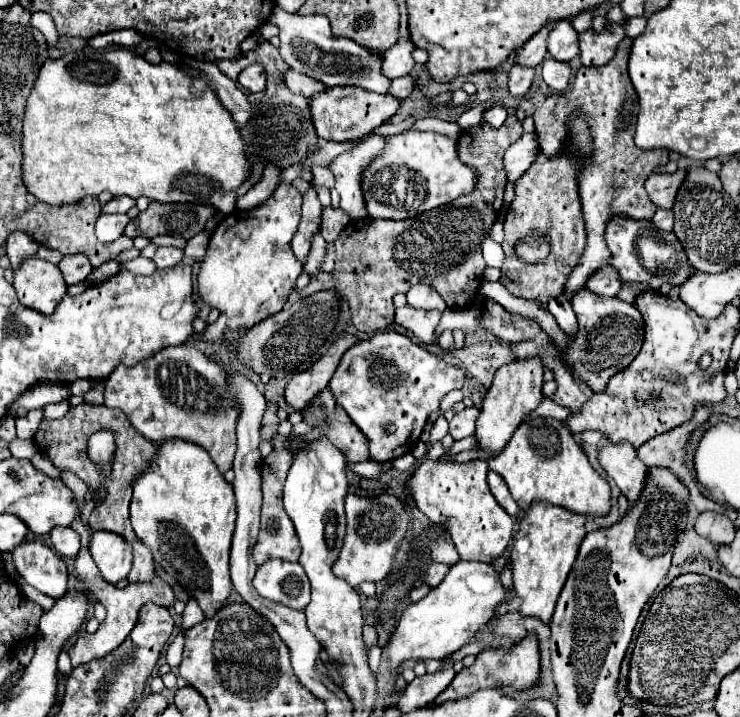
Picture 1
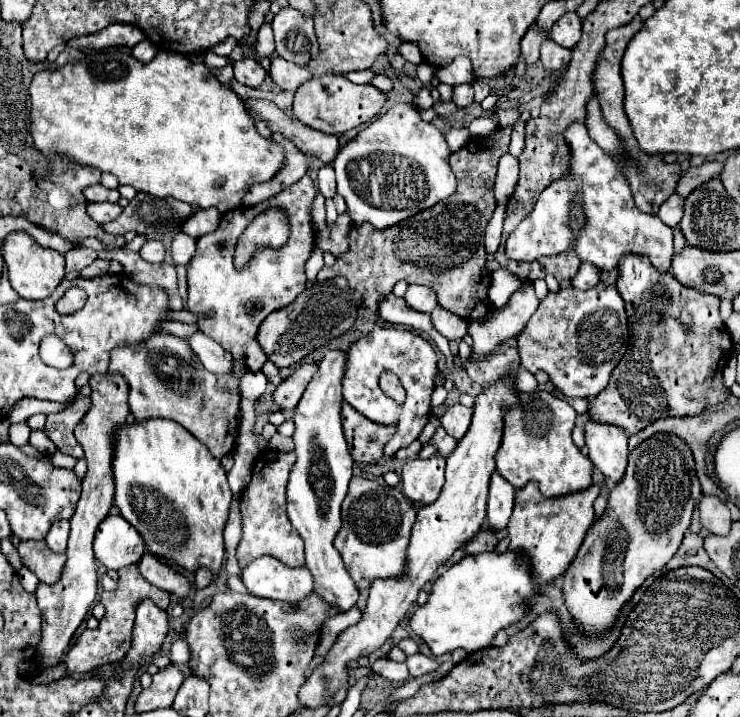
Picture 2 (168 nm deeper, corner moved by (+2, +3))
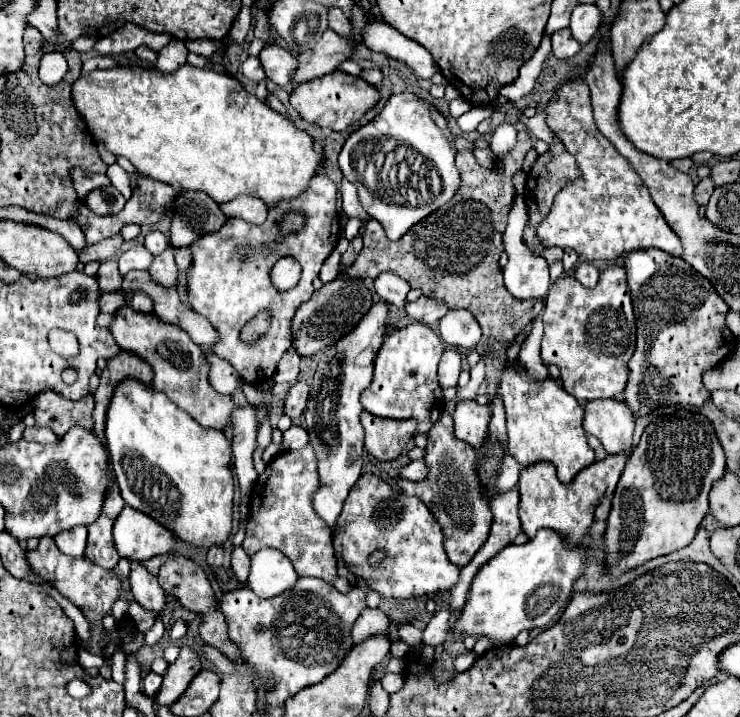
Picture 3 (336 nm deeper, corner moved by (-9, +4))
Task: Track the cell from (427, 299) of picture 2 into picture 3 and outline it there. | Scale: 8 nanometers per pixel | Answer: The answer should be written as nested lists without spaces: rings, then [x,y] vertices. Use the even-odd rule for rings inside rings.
[[[422,295],[418,301],[406,305],[408,317],[412,317],[424,325],[438,323],[446,315],[446,311],[448,311],[448,305],[444,299],[434,299],[434,297],[426,297],[426,295]]]

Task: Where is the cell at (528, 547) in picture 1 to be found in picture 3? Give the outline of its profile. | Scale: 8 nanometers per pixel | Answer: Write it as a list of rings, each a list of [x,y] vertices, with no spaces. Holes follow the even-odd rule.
[[[624,453],[616,457],[606,457],[582,469],[566,485],[558,481],[556,467],[552,463],[536,463],[524,467],[520,471],[518,487],[520,487],[520,521],[526,537],[528,539],[534,537],[538,529],[552,529],[566,541],[566,545],[570,545],[570,549],[576,549],[590,533],[590,527],[594,523],[594,511],[600,499],[614,493],[626,461],[628,459],[624,459]]]

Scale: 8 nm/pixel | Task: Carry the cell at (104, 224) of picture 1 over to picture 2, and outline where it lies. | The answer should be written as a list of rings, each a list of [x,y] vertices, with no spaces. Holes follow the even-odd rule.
[[[87,202],[87,214],[99,224],[111,222],[121,214],[119,204],[109,204],[109,202]]]

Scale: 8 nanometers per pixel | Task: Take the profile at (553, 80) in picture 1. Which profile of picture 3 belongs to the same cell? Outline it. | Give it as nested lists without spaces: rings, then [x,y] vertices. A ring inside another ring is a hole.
[[[568,29],[552,35],[552,55],[556,59],[570,59],[580,51],[580,43],[570,35]]]

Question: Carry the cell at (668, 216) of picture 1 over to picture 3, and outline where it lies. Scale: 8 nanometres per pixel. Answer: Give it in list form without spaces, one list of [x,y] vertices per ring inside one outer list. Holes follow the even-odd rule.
[[[708,177],[702,179],[702,181],[696,185],[696,189],[694,189],[694,201],[696,201],[696,205],[698,205],[698,207],[706,205],[708,199],[710,199],[710,195],[712,195],[712,191],[714,191],[712,181],[708,181]]]

